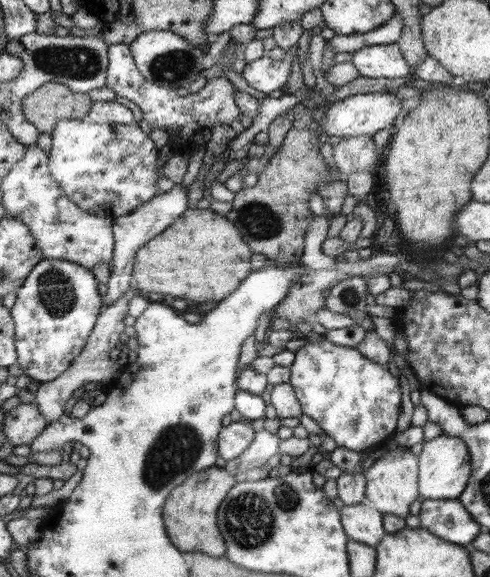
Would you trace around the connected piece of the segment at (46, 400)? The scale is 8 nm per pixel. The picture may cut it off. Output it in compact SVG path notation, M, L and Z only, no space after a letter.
M133 282L124 296L116 299L116 302L109 304L109 307L103 307L101 313L97 315L95 325L87 338L87 344L83 348L83 352L73 359L69 369L53 382L40 383L40 387L37 387L37 392L34 393L36 403L37 406L39 406L41 416L45 417L48 424L57 422L57 420L66 415L65 406L67 405L67 401L73 397L75 391L84 387L89 382L106 385L112 380L117 380L123 373L124 369L110 359L110 353L116 349L117 343L119 343L121 339L121 333L125 331L126 325L123 319L127 317L129 301L131 301L131 298L135 297L136 294L139 294L139 292Z

